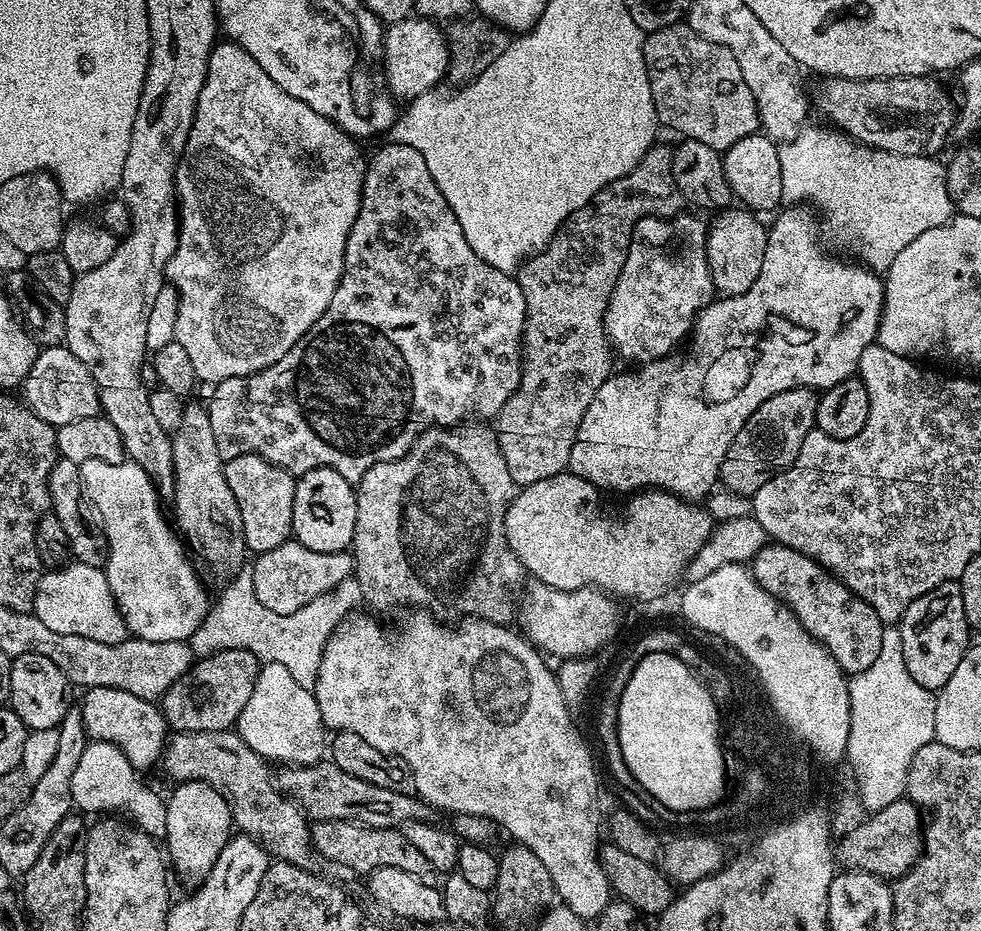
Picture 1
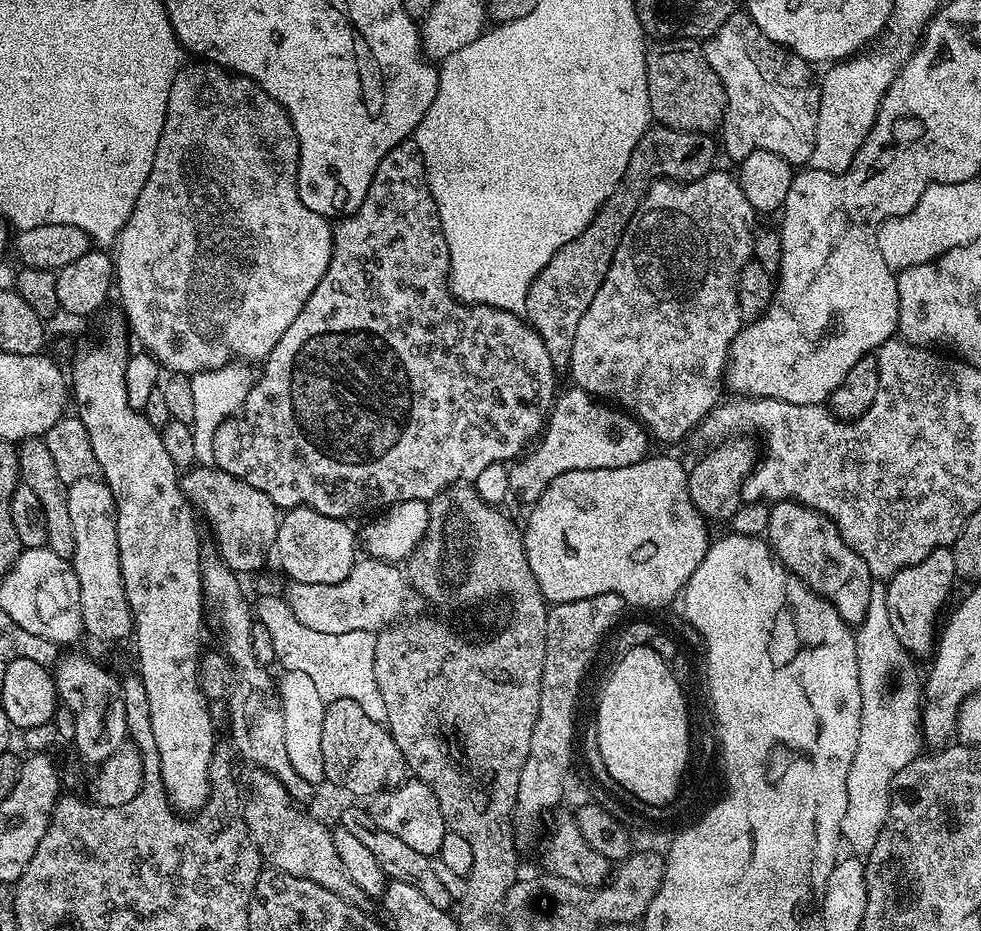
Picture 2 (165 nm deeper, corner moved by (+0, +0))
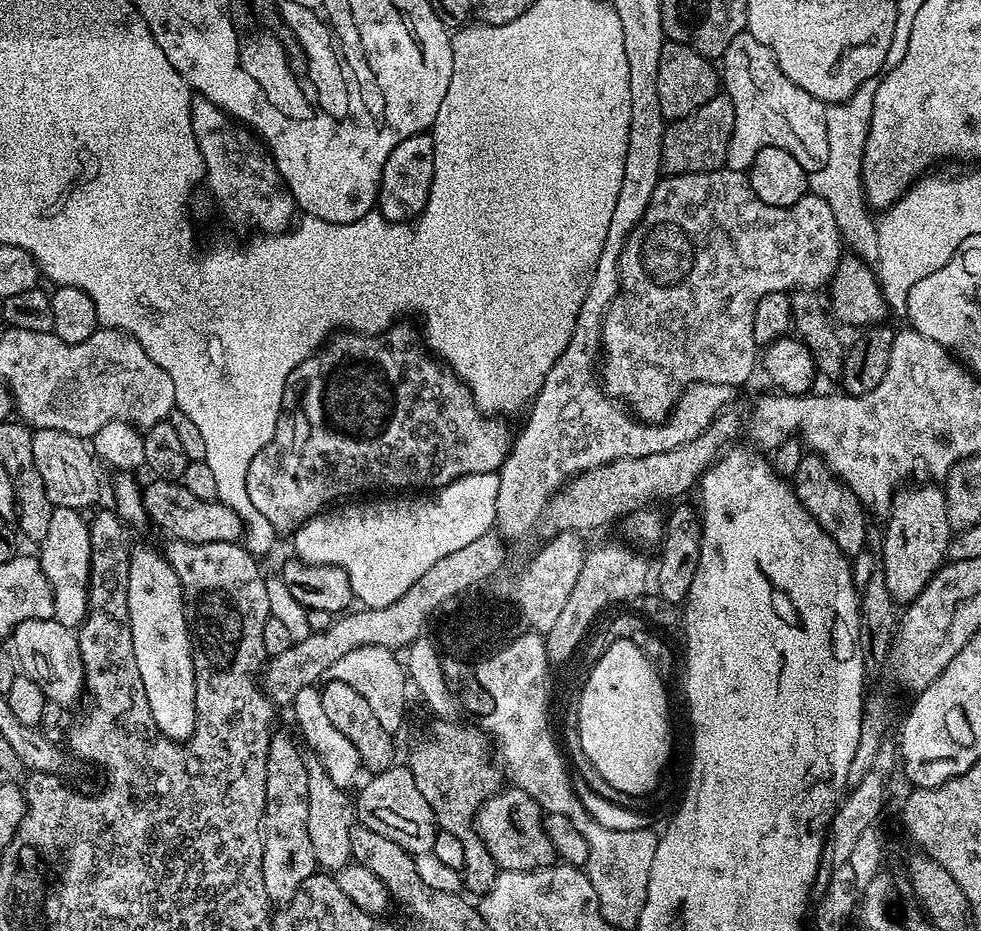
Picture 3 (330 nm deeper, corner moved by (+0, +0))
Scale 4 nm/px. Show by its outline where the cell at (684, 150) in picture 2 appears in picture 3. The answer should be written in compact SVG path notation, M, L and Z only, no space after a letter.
M718 94L706 106L698 106L690 114L680 120L671 121L664 129L662 138L662 154L664 155L663 167L676 172L713 172L725 167L728 159L730 138L734 134L734 102L726 94Z

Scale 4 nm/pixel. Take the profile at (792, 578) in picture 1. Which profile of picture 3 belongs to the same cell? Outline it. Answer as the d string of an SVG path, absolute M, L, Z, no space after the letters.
M805 454L802 462L798 462L798 470L791 476L790 483L810 518L814 518L814 522L818 522L818 526L822 526L822 530L826 530L826 534L834 538L834 542L843 550L845 556L855 558L859 552L865 551L870 525L866 509L856 495L829 470L822 457Z

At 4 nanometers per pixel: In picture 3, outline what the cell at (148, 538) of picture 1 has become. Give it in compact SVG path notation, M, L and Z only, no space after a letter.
M53 507L46 538L38 546L38 559L52 587L52 619L70 629L79 629L88 613L88 575L90 574L90 530L85 513L74 508Z

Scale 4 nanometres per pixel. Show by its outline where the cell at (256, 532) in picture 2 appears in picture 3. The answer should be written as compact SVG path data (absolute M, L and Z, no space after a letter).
M152 478L149 481L149 484L145 483L142 488L144 513L148 515L148 519L153 525L156 523L165 532L165 537L182 542L194 542L195 544L202 542L230 542L235 544L243 537L245 526L238 518L238 514L234 514L234 510L230 510L230 506L220 503L219 499L198 498L195 494L190 494L190 490L186 490L184 483L175 480Z

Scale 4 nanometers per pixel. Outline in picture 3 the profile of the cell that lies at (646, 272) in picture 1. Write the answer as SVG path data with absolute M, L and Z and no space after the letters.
M727 166L714 170L713 172L676 172L675 174L665 175L658 182L658 186L654 186L654 194L650 197L650 206L646 206L646 214L642 214L642 218L638 222L638 226L634 226L632 233L628 235L626 246L622 250L622 258L620 259L620 289L618 294L612 299L612 304L606 309L600 330L600 348L602 349L602 359L598 364L598 380L604 389L606 396L612 397L613 400L624 405L631 415L638 420L643 420L646 424L660 424L668 415L672 413L672 407L680 400L680 395L686 391L691 384L731 384L739 386L744 384L752 376L752 371L758 368L758 345L754 342L754 306L766 296L766 294L774 294L775 292L790 293L793 289L811 289L820 290L824 284L827 285L831 281L833 274L836 273L836 267L840 265L842 259L842 239L839 232L838 224L835 221L834 213L830 210L830 206L822 198L806 194L798 202L794 202L794 206L766 206L766 202L762 202L762 198L758 198L754 194L754 190L750 186L747 175L743 172L735 172Z

